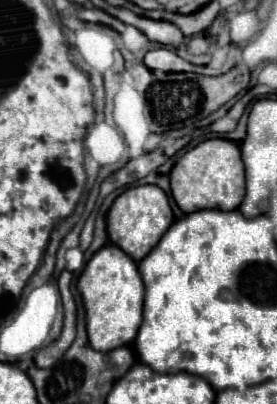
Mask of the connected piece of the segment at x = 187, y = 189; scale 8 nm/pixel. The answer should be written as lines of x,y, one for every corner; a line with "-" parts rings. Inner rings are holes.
226,139
202,141
176,161
170,171
170,187
176,205
184,213
194,213
201,209
238,209
244,197
244,165
240,159
240,147

